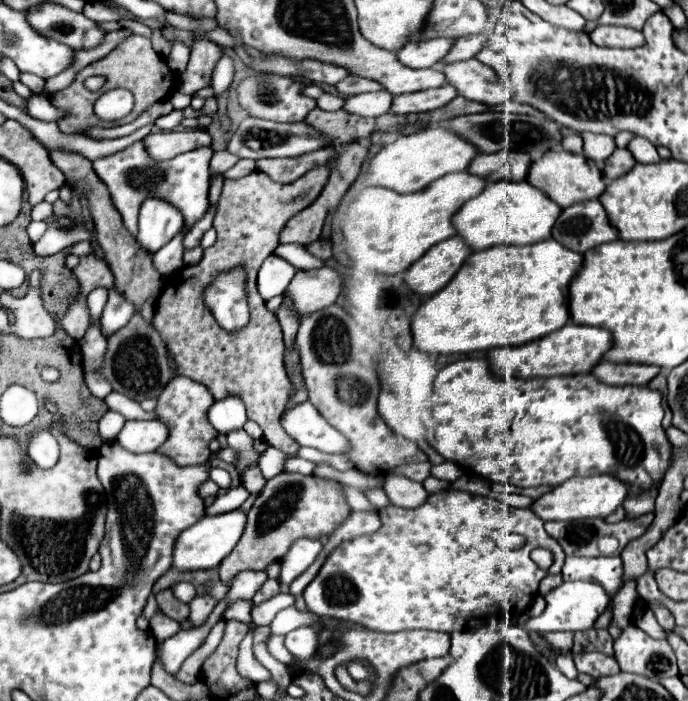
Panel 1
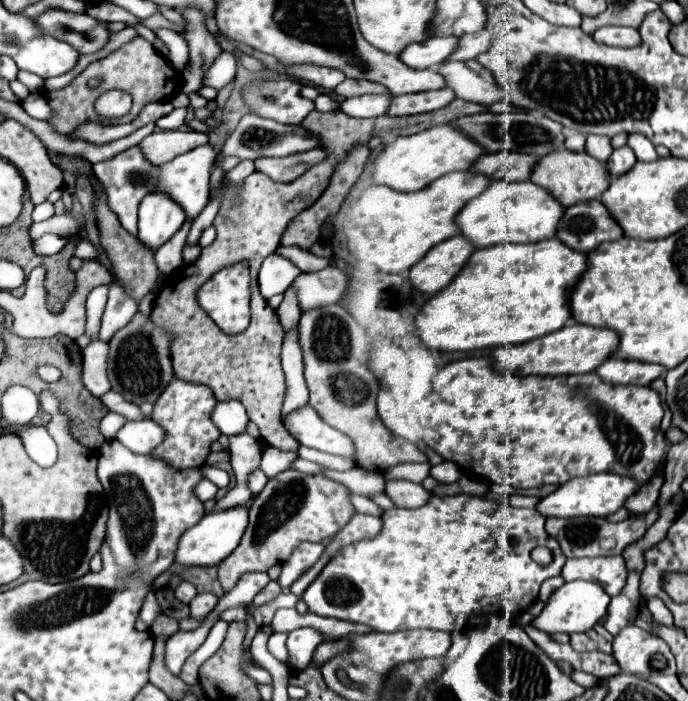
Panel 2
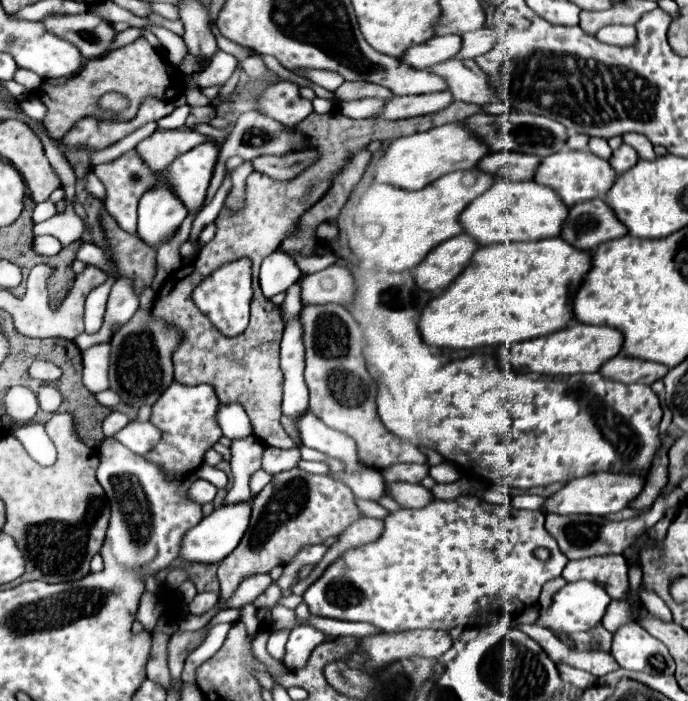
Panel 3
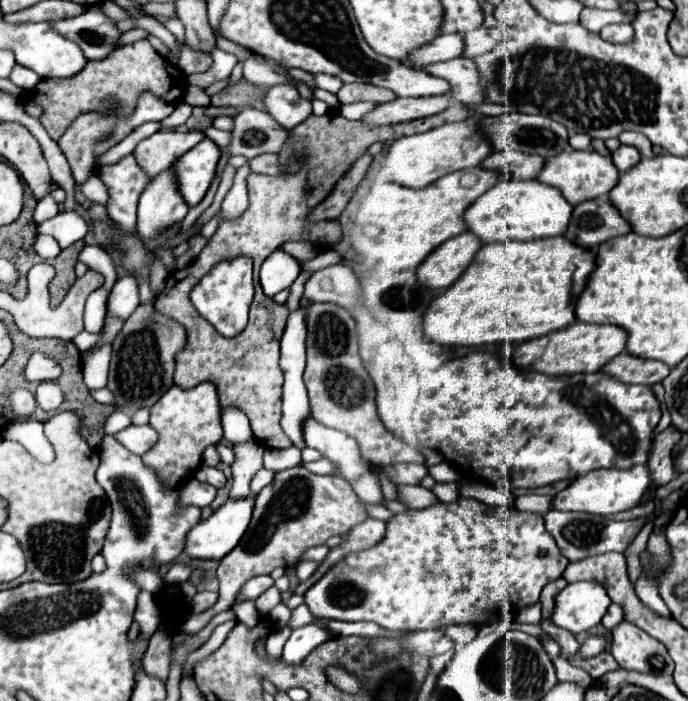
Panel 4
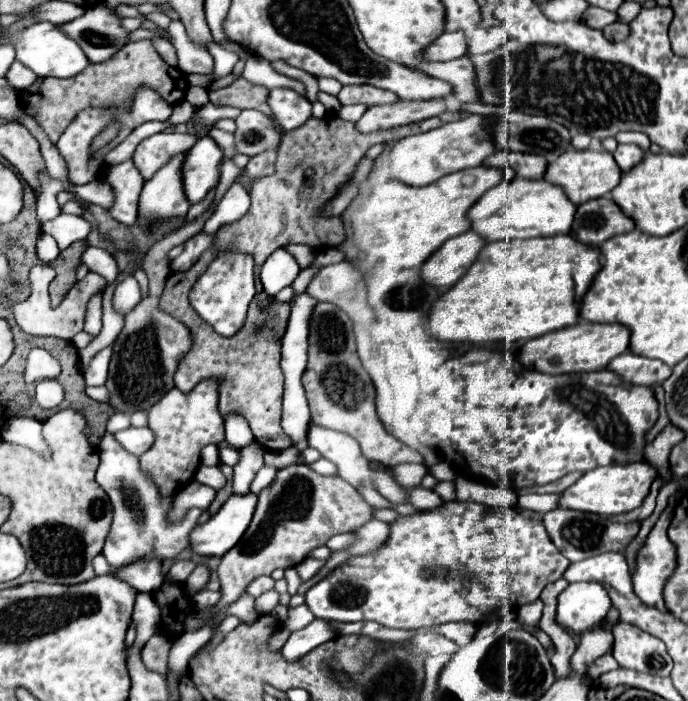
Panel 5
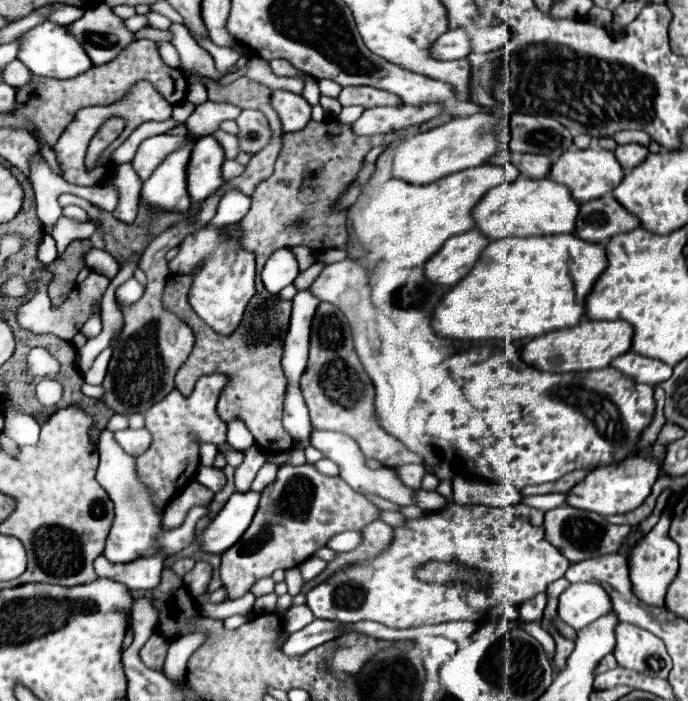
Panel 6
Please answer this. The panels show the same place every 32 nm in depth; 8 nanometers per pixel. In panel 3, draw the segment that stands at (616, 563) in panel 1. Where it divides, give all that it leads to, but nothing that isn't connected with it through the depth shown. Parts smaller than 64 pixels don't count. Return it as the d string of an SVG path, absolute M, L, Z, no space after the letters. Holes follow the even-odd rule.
M616 554L568 560L562 578L566 578L566 582L592 580L602 584L610 598L622 598L628 590L628 564L624 556Z

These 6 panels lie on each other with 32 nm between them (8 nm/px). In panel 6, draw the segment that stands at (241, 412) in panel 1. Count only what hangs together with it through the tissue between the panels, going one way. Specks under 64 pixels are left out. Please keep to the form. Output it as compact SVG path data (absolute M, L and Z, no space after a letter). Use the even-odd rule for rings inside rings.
M228 420L228 440L226 440L234 450L244 452L254 444L252 434L246 430L246 424L242 420Z

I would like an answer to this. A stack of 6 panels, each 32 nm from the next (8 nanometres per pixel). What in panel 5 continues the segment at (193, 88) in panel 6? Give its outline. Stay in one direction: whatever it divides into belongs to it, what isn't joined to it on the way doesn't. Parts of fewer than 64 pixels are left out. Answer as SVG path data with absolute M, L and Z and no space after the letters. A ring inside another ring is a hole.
M190 85L186 90L185 98L194 107L201 107L209 102L208 90L201 86Z

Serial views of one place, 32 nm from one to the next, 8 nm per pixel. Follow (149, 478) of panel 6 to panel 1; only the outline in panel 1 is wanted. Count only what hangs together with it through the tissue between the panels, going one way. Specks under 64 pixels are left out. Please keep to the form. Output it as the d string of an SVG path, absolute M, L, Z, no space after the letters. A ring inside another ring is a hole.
M174 376L168 382L168 386L162 390L162 394L158 398L158 406L156 406L158 418L164 424L168 424L168 428L170 428L170 438L158 452L172 456L172 460L180 466L208 462L208 458L210 458L208 442L218 436L218 432L206 420L206 412L212 406L212 402L214 402L214 398L206 386L202 386L190 378L184 378L184 376Z

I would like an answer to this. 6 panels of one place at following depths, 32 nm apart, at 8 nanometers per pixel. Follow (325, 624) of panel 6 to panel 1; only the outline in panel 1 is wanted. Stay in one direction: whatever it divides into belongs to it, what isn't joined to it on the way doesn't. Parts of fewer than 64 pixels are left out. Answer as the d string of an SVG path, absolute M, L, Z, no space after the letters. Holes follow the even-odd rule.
M310 626L296 628L296 630L292 630L290 634L286 634L284 644L286 644L286 648L290 650L290 654L294 654L296 658L308 660L308 658L314 654L314 650L316 650L318 632L316 632L314 628L310 628Z

